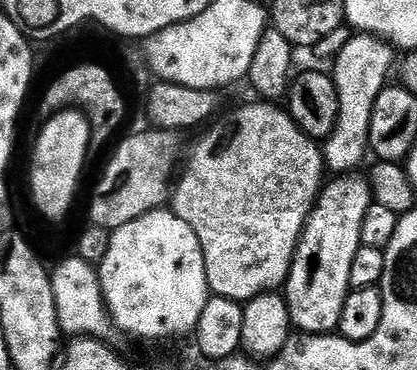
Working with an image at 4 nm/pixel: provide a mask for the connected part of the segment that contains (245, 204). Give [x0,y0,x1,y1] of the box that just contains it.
[173,103,325,303]

